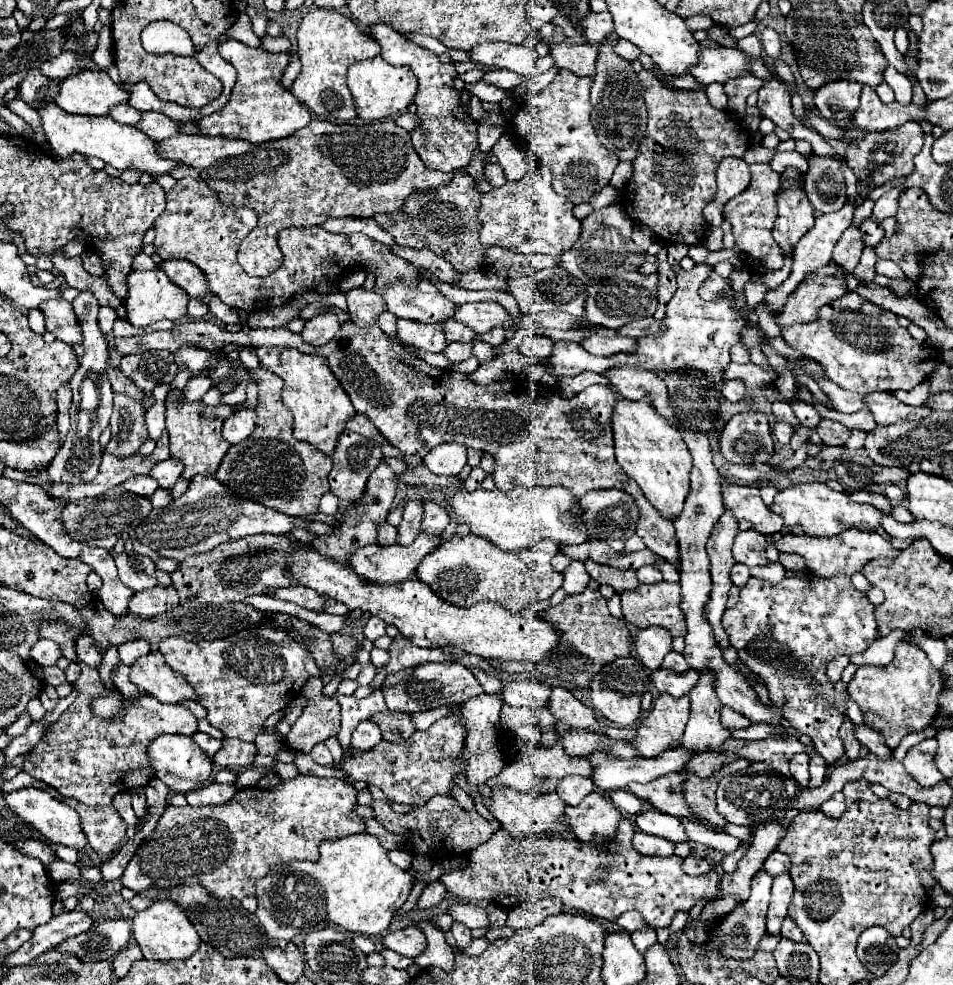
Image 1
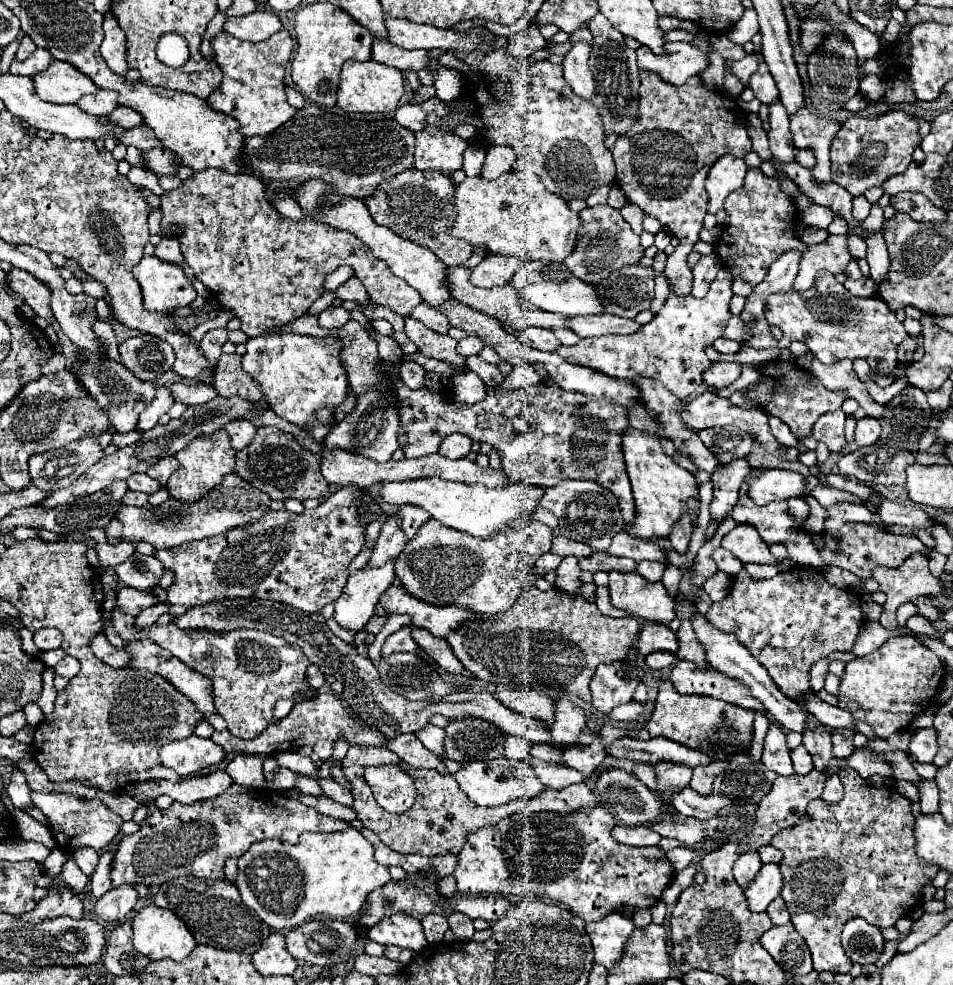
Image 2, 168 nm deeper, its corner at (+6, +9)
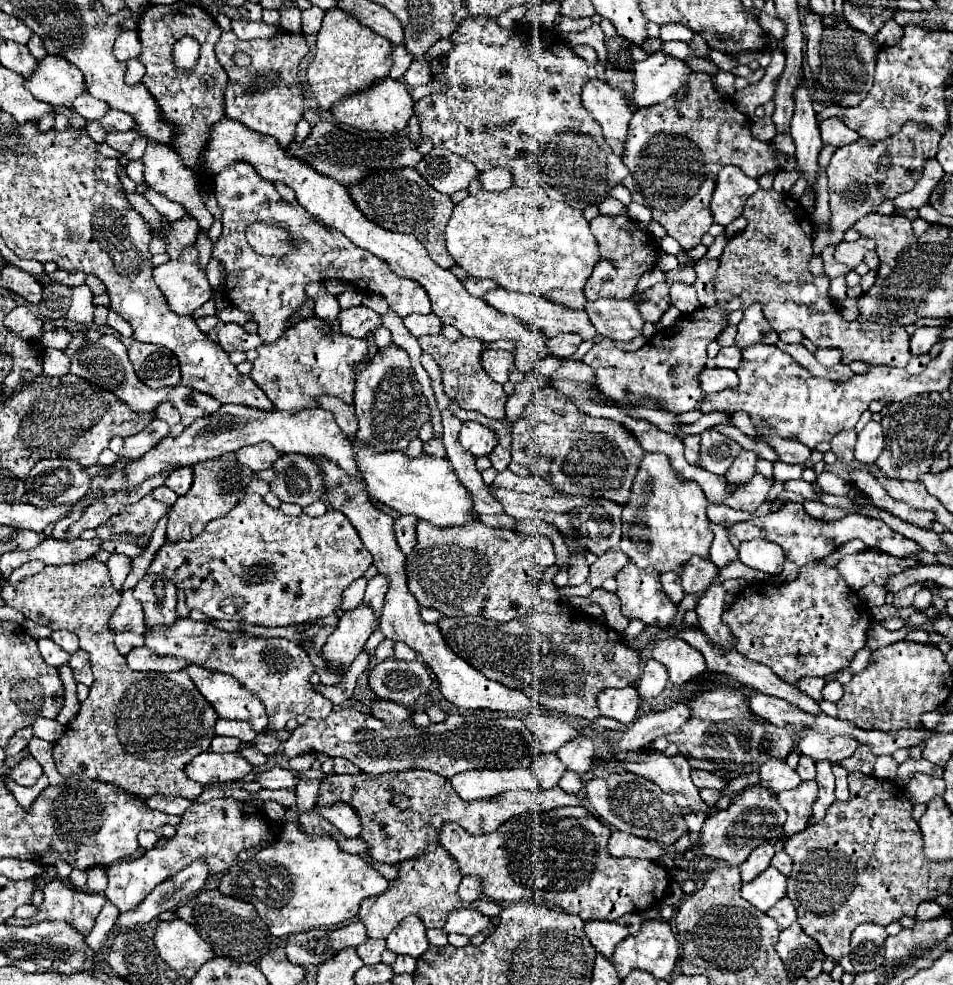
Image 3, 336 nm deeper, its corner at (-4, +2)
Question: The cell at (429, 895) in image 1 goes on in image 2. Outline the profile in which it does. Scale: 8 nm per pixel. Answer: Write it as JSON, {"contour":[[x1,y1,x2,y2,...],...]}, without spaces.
{"contour":[[447,875,447,877,441,879,441,883,439,883,439,893,441,893,443,897,453,897,453,895,457,893,457,881,453,879,453,875]]}

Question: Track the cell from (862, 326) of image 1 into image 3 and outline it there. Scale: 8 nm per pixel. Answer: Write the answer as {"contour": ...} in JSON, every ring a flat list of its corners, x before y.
{"contour":[[759,188,745,204,743,216,747,218,747,228,733,236,721,258,719,258,719,274,715,280,715,296,717,302,729,302,733,296,741,296,743,308,747,308,753,302,763,304,763,314,769,320,769,324,777,330,799,330,805,338,809,338,817,348,839,348,843,352,841,364,851,364,853,360,863,360,871,364,887,364,887,366,907,366,911,358,909,350,909,334,905,332,903,326,893,326,893,324,877,324,877,322,847,322,835,304,835,300,829,294,829,276,813,276,809,272,809,260,813,258,813,224,805,212,805,208,787,196,787,192,777,192,777,190,763,190]]}

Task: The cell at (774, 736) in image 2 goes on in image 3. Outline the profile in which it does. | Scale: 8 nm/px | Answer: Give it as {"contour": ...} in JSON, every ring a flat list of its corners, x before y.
{"contour":[[781,758,767,760,759,768,759,776,761,776,761,784,771,786,775,792,791,790,791,788,797,788,801,784,799,774,793,768,789,768,789,764]]}

